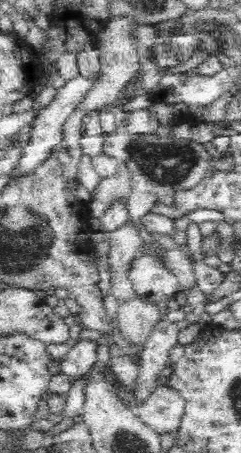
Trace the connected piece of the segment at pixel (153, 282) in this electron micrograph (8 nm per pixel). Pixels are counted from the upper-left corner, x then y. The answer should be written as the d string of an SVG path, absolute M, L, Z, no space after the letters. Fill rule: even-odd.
M142 254L133 258L129 274L136 296L149 303L167 303L174 298L180 286L174 274L165 268L156 254Z

